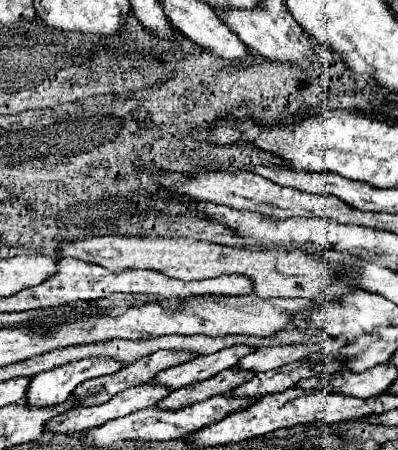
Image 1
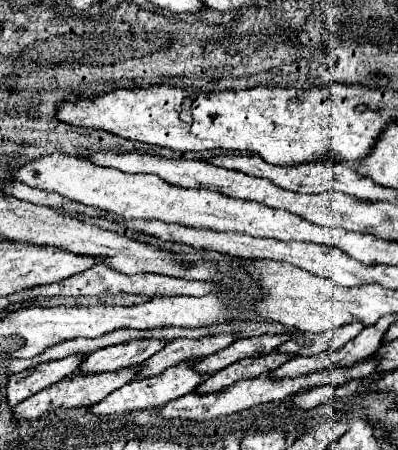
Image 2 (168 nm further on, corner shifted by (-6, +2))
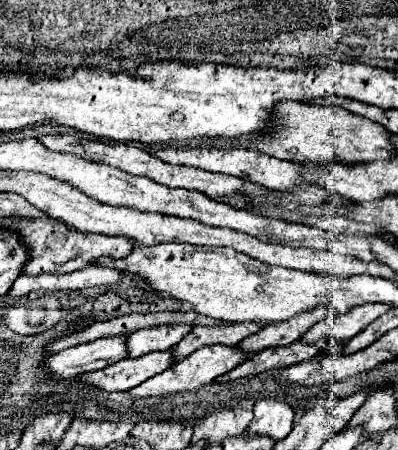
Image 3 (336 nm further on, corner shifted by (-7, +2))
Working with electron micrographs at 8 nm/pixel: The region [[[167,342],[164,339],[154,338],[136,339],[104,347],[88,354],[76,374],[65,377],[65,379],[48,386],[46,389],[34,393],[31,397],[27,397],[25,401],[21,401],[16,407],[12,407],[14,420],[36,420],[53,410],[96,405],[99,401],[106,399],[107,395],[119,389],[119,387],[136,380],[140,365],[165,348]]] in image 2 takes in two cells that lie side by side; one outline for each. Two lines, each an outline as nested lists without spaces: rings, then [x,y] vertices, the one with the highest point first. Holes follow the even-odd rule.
[[[154,338],[136,339],[98,349],[88,354],[79,366],[78,372],[104,373],[104,371],[116,371],[124,367],[138,367],[165,348],[167,342],[164,339]]]
[[[140,366],[124,367],[124,369],[118,369],[116,371],[104,371],[104,373],[76,372],[76,374],[65,377],[65,379],[48,386],[46,389],[34,393],[31,397],[27,397],[25,401],[21,401],[16,407],[12,407],[14,420],[36,420],[53,410],[96,405],[99,401],[106,399],[107,395],[119,389],[119,387],[123,387],[123,385],[136,380],[139,371]]]

